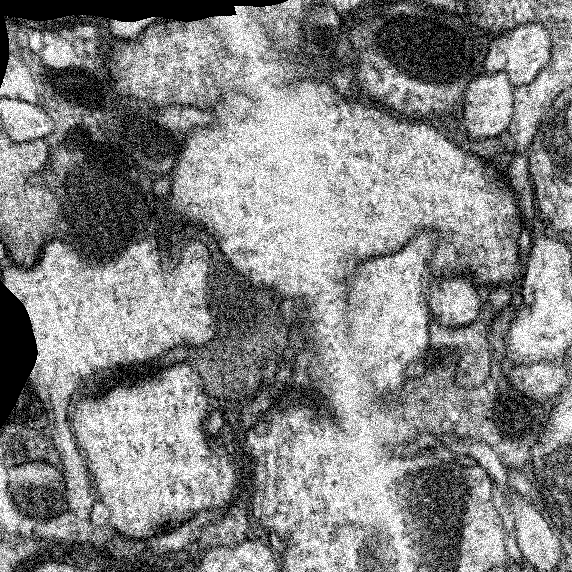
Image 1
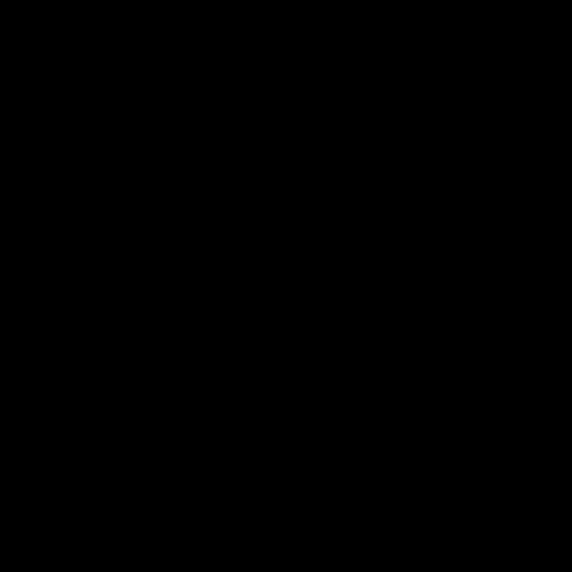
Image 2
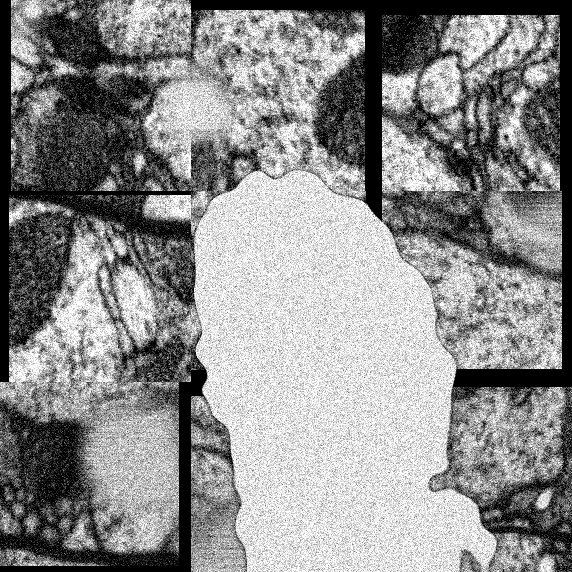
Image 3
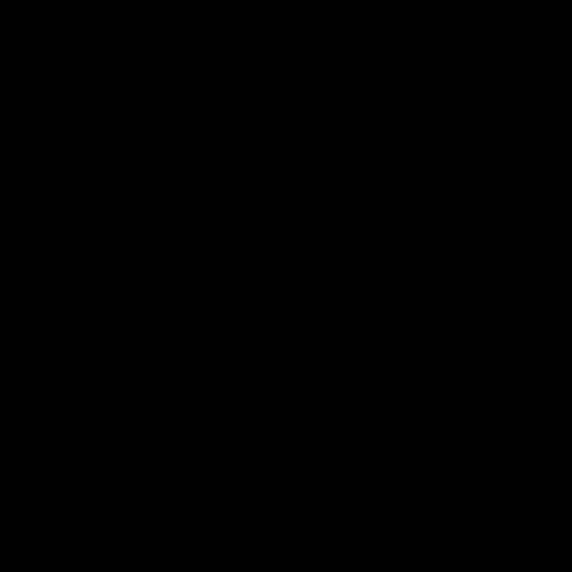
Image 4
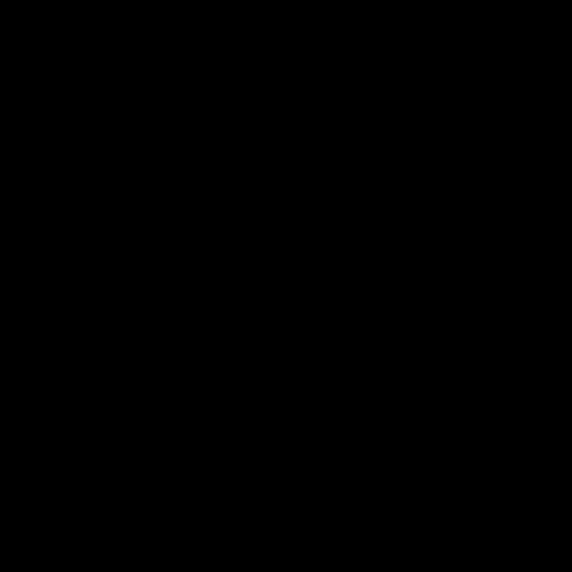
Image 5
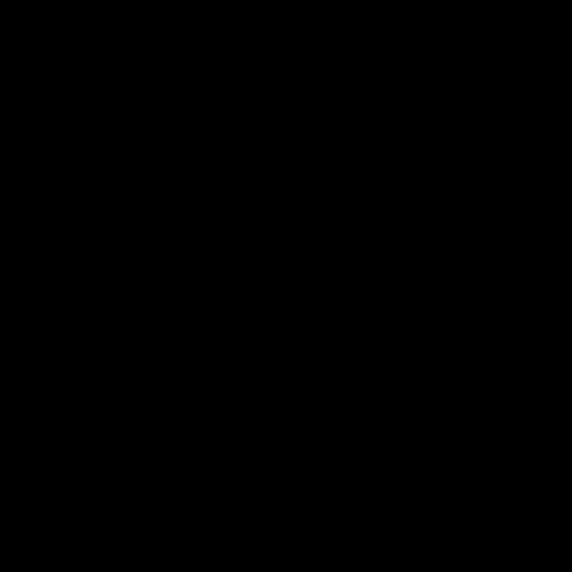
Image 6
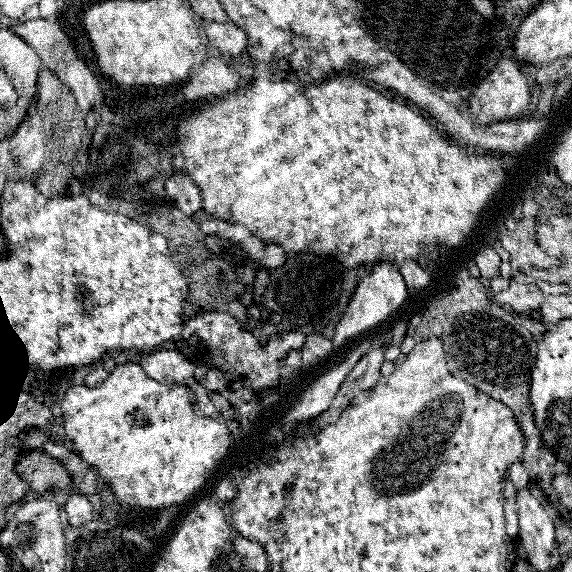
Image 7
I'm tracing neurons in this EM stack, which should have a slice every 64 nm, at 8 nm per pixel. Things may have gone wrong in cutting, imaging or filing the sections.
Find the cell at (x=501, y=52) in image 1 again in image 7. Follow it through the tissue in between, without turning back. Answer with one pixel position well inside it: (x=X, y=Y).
(x=563, y=25)

